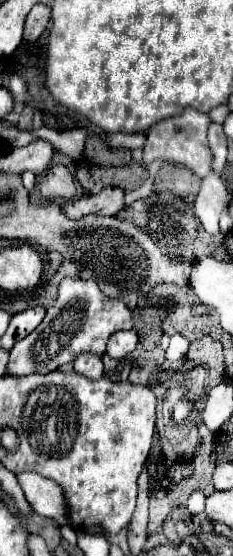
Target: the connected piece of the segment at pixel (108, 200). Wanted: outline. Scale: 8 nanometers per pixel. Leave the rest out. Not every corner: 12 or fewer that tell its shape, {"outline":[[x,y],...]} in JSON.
{"outline":[[103,189],[83,195],[61,209],[69,219],[91,213],[119,215],[125,191]]}

